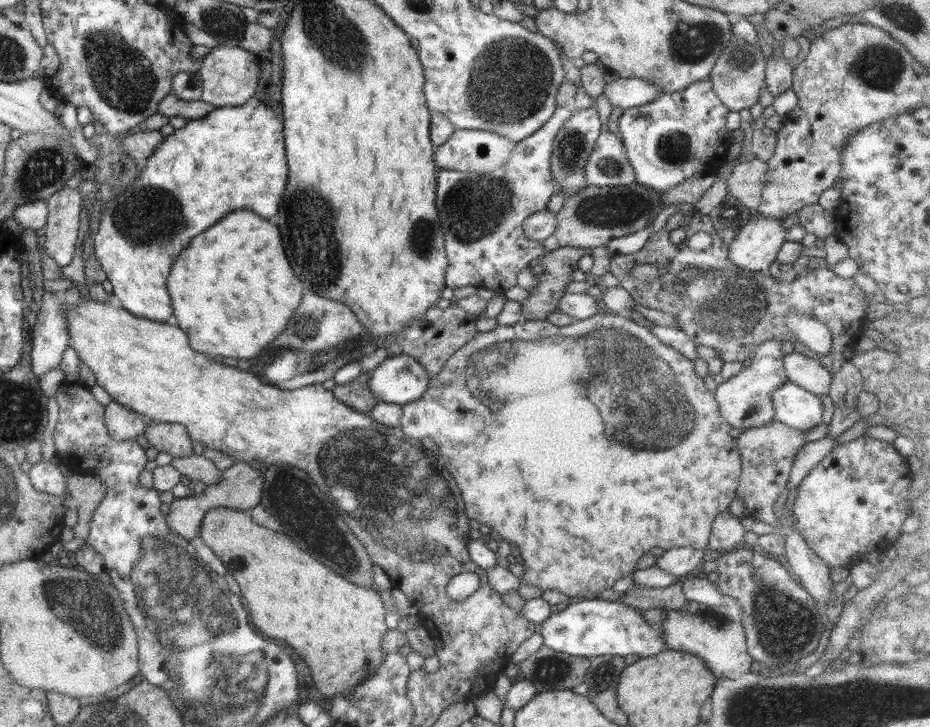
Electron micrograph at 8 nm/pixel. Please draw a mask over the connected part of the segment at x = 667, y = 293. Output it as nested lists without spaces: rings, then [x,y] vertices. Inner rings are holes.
[[[695,208],[690,211],[676,211],[673,215],[668,216],[660,230],[649,235],[645,244],[637,252],[612,255],[610,270],[614,272],[617,280],[623,278],[620,287],[627,291],[633,301],[642,307],[667,314],[667,318],[671,318],[671,322],[675,322],[675,326],[679,327],[678,330],[681,330],[687,339],[694,343],[695,347],[710,347],[724,363],[742,362],[745,358],[753,358],[754,349],[769,340],[794,343],[794,337],[784,326],[786,316],[789,314],[812,316],[825,325],[831,333],[831,349],[826,356],[819,358],[819,362],[833,375],[847,361],[843,357],[843,351],[846,348],[849,349],[849,346],[858,341],[863,334],[863,328],[867,324],[865,310],[867,310],[871,300],[870,294],[860,288],[852,277],[839,277],[823,265],[807,272],[802,277],[796,276],[791,282],[775,279],[767,271],[741,270],[727,259],[727,248],[728,245],[721,242],[719,235],[712,227],[709,214],[700,214]],[[675,228],[680,228],[685,233],[684,239],[678,244],[673,244],[668,239],[669,232]],[[699,231],[709,233],[712,238],[712,246],[705,249],[705,252],[693,251],[687,247],[689,237]],[[641,264],[655,266],[660,271],[658,283],[636,284],[625,278],[625,274],[628,274],[629,270],[633,270],[635,266],[641,266]]]

